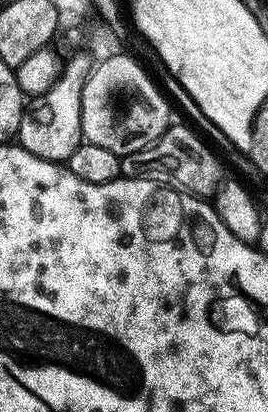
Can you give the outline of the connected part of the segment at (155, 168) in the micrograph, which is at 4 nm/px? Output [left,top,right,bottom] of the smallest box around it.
[120,125,222,196]

